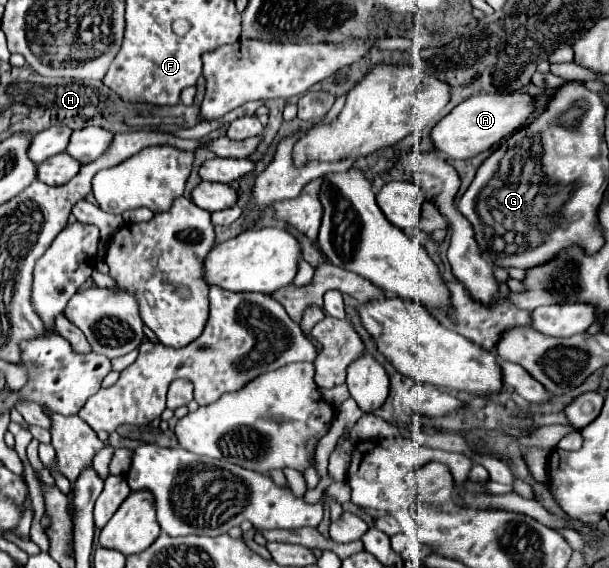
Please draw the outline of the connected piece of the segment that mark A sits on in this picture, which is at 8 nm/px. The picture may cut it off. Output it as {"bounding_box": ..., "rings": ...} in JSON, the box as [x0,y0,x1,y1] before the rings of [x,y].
{"bounding_box":[432,91,536,159],"rings":[[[512,91],[506,95],[478,95],[462,101],[456,105],[434,129],[432,129],[432,141],[434,145],[452,159],[470,159],[474,155],[480,155],[488,149],[492,149],[502,139],[510,137],[514,131],[522,129],[532,111],[534,111],[536,97],[532,93],[524,91]]]}

